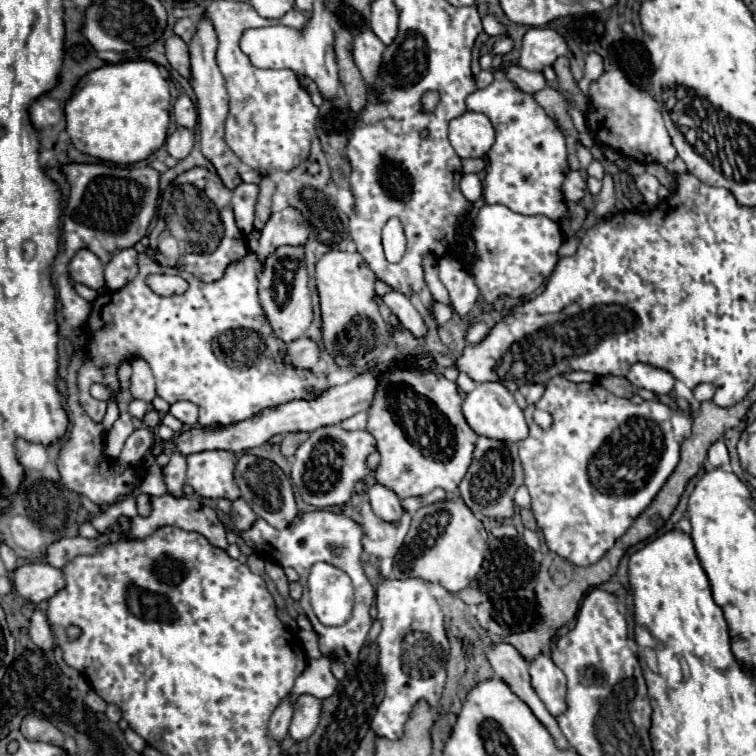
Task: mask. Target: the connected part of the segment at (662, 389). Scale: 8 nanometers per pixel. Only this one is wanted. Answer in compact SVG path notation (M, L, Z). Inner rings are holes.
M634 364L630 368L630 372L626 374L626 380L634 386L634 388L646 388L646 390L652 390L656 396L668 396L674 388L674 376L660 370L660 368L654 368L650 364Z

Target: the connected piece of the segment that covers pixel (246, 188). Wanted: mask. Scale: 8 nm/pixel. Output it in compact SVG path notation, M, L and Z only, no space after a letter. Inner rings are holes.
M240 184L232 190L232 208L234 208L234 218L238 228L244 234L250 234L254 230L252 220L254 220L254 206L258 198L258 186L256 184Z

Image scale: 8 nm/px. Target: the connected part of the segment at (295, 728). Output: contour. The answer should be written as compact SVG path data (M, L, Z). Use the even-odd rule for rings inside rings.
M302 694L298 702L294 704L294 716L292 716L292 724L288 732L296 742L308 740L318 720L320 720L320 700L316 696Z

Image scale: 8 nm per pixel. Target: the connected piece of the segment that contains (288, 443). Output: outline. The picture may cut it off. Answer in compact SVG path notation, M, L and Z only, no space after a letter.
M290 432L290 434L286 434L284 440L282 440L282 444L280 444L280 452L282 452L282 456L286 456L286 458L294 456L296 448L298 448L306 438L308 438L306 432Z

